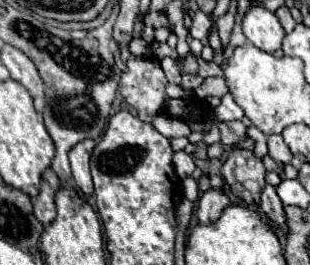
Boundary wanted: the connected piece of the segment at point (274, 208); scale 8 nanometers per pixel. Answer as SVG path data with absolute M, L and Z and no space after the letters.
M265 186L261 192L261 210L267 214L267 218L281 230L281 234L289 234L287 230L287 222L285 222L285 212L283 212L283 204L275 192L273 186Z

